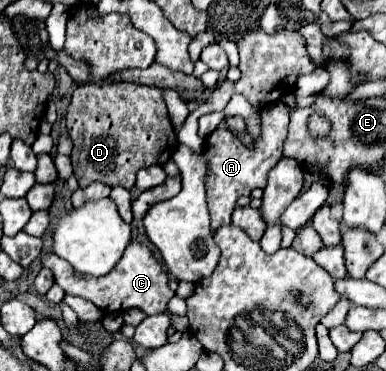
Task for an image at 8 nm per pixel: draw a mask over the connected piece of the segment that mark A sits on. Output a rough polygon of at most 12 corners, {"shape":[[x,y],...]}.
{"shape":[[265,108],[247,148],[229,128],[205,140],[211,230],[231,224],[239,196],[265,188],[283,156],[289,108]]}

